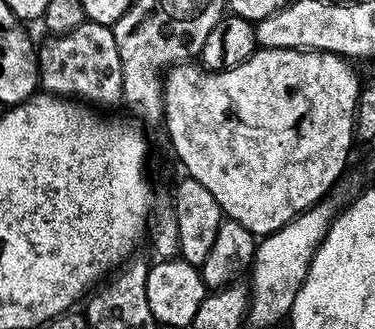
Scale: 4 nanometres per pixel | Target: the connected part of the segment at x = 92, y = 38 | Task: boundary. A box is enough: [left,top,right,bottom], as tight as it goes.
[36,19,123,109]

